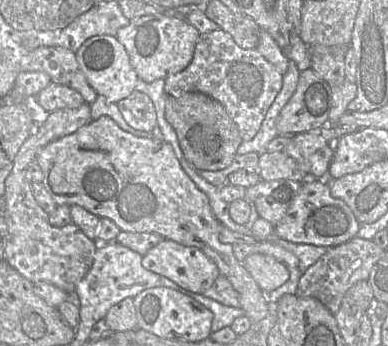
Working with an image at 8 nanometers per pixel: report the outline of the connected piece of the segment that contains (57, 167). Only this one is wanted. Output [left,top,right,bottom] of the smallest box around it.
[36,116,267,323]

